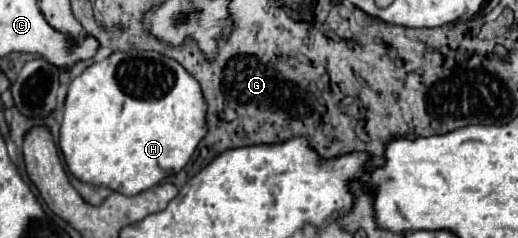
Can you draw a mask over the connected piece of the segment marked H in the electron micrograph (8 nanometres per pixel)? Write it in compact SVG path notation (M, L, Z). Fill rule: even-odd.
M117 51L105 61L95 61L69 85L63 105L58 148L68 173L85 183L95 183L123 195L139 195L167 177L179 173L199 141L207 135L207 101L201 85L181 63L155 51Z

